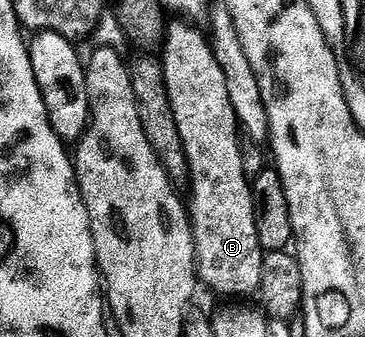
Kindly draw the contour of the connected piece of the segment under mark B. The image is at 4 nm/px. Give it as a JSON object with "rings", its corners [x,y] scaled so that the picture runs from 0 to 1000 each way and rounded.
{"rings":[[[488,56],[463,65],[455,116],[438,148],[438,190],[471,341],[479,344],[521,499],[515,641],[532,682],[532,757],[542,777],[542,819],[562,855],[567,846],[611,869],[619,887],[663,887],[671,869],[707,869],[723,760],[701,697],[696,576],[679,513],[674,525],[674,490],[663,481],[663,430],[652,421],[658,374],[636,318],[636,294],[625,294],[625,246],[614,246],[614,211],[603,211],[603,187],[592,187],[578,125],[567,113],[562,122],[529,83],[540,86],[529,71]]]}

